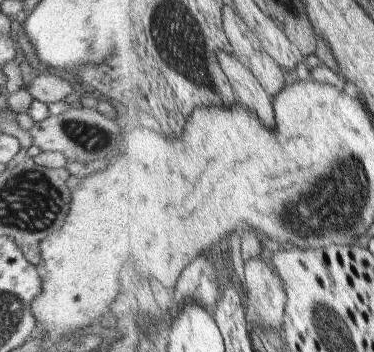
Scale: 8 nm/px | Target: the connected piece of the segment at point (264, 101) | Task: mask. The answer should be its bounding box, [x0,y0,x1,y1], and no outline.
[218,52,276,128]

